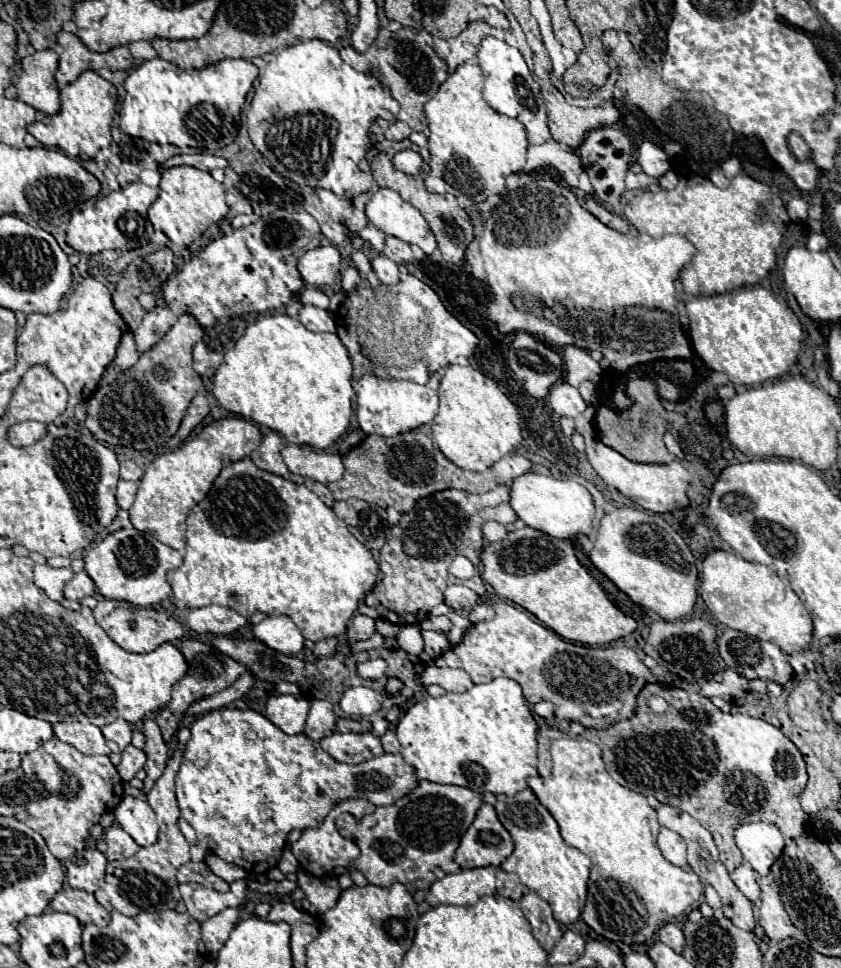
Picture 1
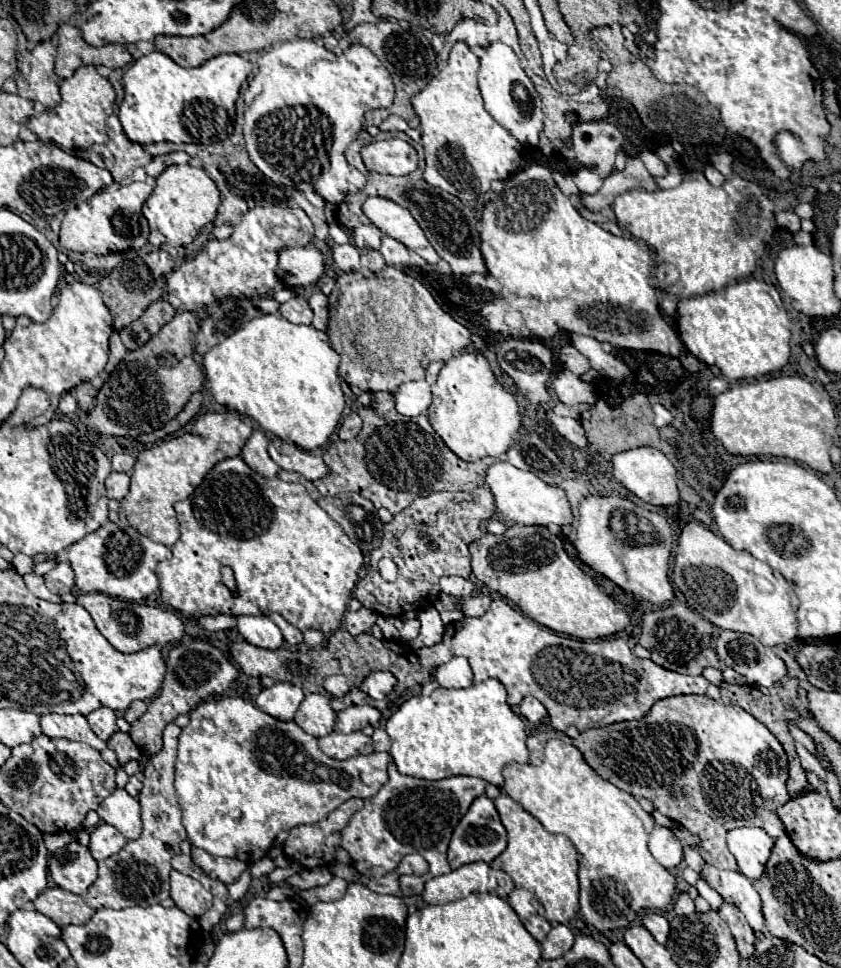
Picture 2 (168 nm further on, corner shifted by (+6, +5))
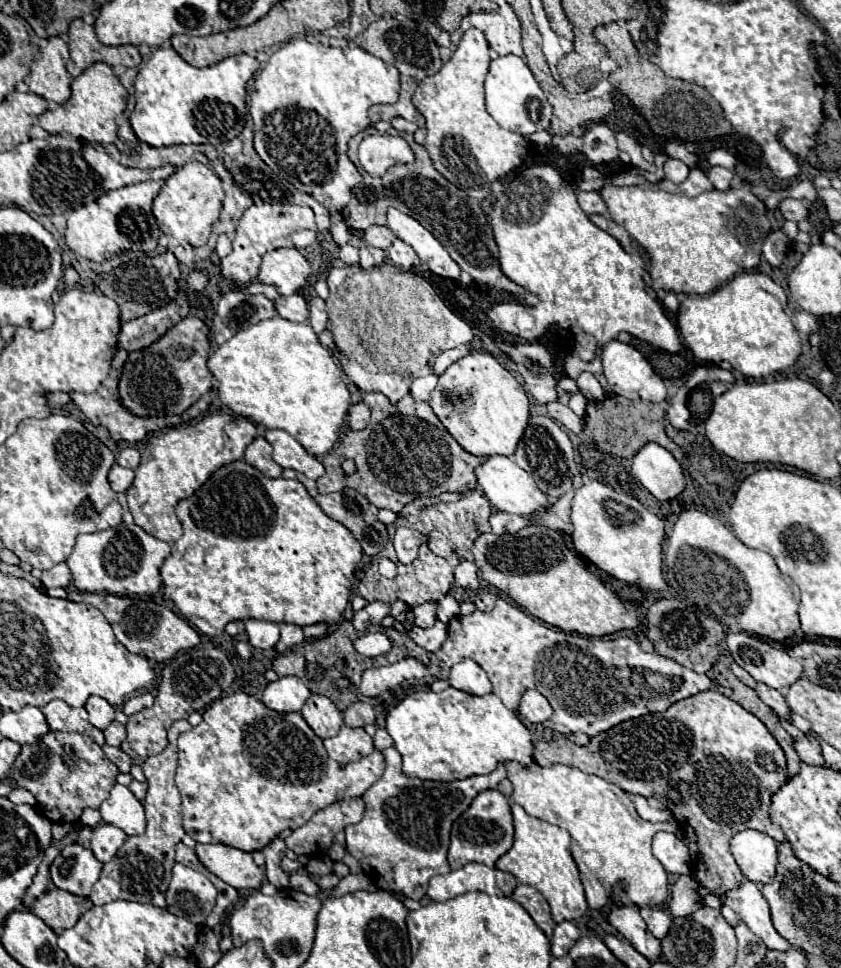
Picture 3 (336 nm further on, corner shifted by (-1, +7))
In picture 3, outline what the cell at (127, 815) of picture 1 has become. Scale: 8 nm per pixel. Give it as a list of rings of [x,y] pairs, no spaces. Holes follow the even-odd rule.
[[[114,785],[110,797],[100,805],[102,819],[120,827],[126,835],[142,835],[146,827],[146,815],[142,803],[124,785]]]

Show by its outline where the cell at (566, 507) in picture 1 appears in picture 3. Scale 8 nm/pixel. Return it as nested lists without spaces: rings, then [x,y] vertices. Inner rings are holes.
[[[492,455],[488,457],[480,467],[476,467],[476,477],[478,477],[478,485],[482,487],[482,491],[486,493],[486,497],[490,499],[490,503],[506,513],[512,515],[534,515],[542,509],[548,507],[548,495],[542,493],[538,489],[538,485],[534,483],[532,475],[526,473],[522,467],[518,467],[510,457],[500,457],[500,455]]]

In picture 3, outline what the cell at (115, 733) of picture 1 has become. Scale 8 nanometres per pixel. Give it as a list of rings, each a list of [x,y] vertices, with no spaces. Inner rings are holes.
[[[92,695],[92,697],[88,699],[86,711],[88,711],[88,721],[90,721],[94,727],[102,729],[102,731],[110,727],[110,723],[114,721],[114,715],[116,715],[114,707],[112,707],[106,699],[96,697],[96,695]]]

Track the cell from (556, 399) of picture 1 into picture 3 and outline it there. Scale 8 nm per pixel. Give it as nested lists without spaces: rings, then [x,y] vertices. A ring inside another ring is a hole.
[[[580,373],[576,379],[576,385],[588,401],[602,401],[606,397],[602,385],[596,381],[596,377],[592,373]]]

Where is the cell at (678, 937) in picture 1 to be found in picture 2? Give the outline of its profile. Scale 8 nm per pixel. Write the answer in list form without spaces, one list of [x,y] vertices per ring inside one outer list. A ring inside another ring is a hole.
[[[649,913],[649,915],[643,915],[643,925],[649,929],[649,933],[655,937],[657,943],[665,945],[667,941],[667,935],[669,935],[669,923],[663,915],[659,913]]]

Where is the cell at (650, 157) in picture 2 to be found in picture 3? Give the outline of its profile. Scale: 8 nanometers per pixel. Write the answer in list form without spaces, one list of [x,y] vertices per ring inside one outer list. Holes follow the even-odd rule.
[[[668,159],[664,163],[664,175],[666,175],[666,179],[670,179],[674,183],[682,183],[688,177],[688,171],[690,169],[682,161],[678,161],[678,159]]]

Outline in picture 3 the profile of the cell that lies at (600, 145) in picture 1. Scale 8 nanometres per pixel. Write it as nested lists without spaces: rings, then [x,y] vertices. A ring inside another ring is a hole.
[[[592,123],[584,133],[584,149],[582,153],[594,163],[608,163],[618,159],[618,143],[616,131],[606,123]]]

